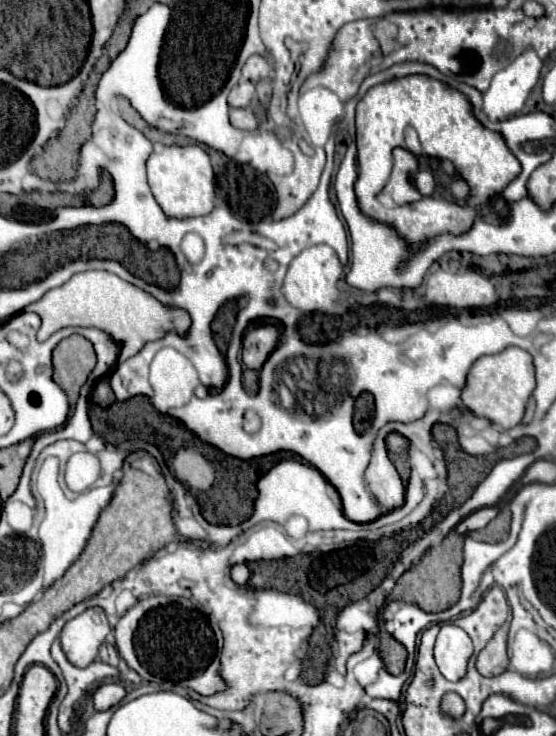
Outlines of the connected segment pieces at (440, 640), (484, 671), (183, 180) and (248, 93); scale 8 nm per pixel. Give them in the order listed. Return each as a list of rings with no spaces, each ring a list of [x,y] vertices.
[[[444,624],[438,632],[434,658],[444,678],[456,682],[466,674],[466,664],[472,656],[470,636],[456,624]]]
[[[504,622],[502,628],[498,628],[498,632],[492,636],[492,640],[478,654],[476,670],[482,676],[498,676],[498,674],[502,674],[508,668],[506,636],[508,636],[508,622]]]
[[[162,146],[152,152],[148,158],[148,182],[152,194],[166,218],[194,218],[206,216],[214,210],[214,170],[210,164],[210,156],[198,146]]]
[[[240,80],[240,82],[232,88],[232,92],[230,92],[230,96],[228,96],[228,104],[234,106],[234,108],[244,108],[244,106],[250,104],[252,96],[254,96],[254,84],[248,82],[248,80]]]

